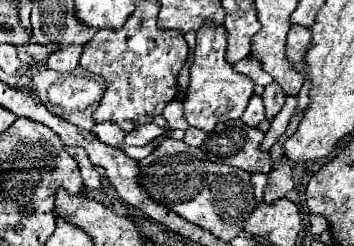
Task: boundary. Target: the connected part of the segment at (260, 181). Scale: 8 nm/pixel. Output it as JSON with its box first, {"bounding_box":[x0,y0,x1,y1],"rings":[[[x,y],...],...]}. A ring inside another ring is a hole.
{"bounding_box":[251,173,268,202],"rings":[[[257,173],[252,175],[251,182],[254,187],[254,198],[257,202],[260,202],[263,200],[263,192],[265,189],[265,186],[268,182],[268,175],[263,173]]]}

